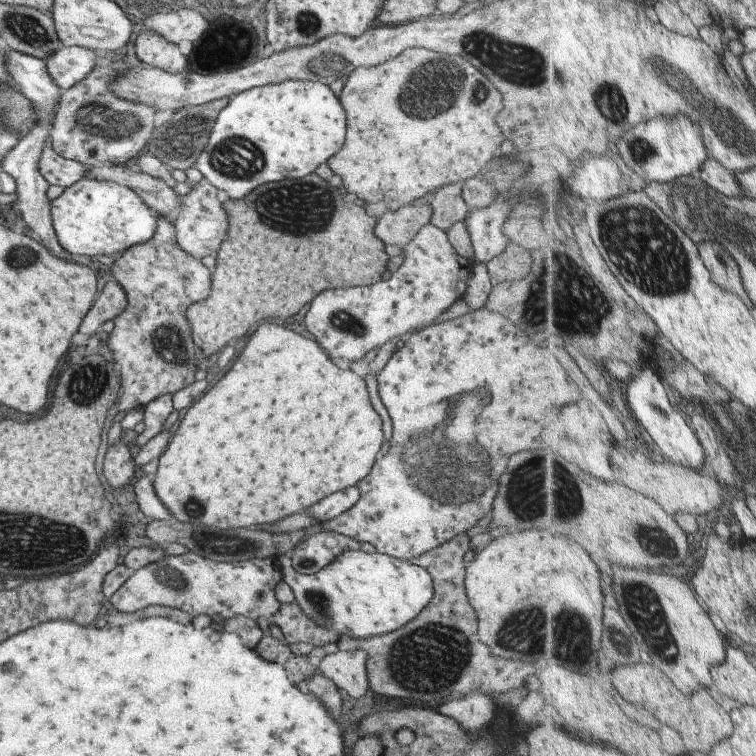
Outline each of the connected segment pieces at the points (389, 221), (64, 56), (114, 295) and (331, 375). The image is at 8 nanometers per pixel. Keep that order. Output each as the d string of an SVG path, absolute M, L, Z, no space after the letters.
M422 202L410 203L390 212L388 209L376 223L374 236L382 242L398 244L407 243L423 226L431 222L432 207Z
M62 46L44 60L44 66L56 86L65 91L78 84L100 61L103 55L95 50Z
M116 279L109 280L100 292L100 296L92 303L92 308L80 324L80 334L92 336L100 330L102 324L114 320L128 304L127 296Z
M266 322L250 336L246 348L242 348L240 352L232 368L226 372L226 376L222 376L222 380L218 380L210 390L205 391L198 400L194 400L186 408L178 430L172 435L168 448L160 455L158 468L152 475L154 490L160 502L172 512L172 519L182 524L206 524L218 528L250 528L250 526L256 528L259 527L258 524L262 526L262 524L277 523L290 514L303 512L332 493L356 487L360 480L370 474L376 456L385 441L382 418L370 402L364 379L354 374L352 370L338 368L314 338L306 338L302 334L296 334L294 330Z

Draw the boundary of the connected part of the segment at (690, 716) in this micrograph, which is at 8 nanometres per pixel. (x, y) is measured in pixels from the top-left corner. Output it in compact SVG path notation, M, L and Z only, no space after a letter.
M626 664L615 670L612 684L620 696L631 704L642 704L661 723L673 727L683 740L688 751L701 751L710 754L726 736L734 734L734 722L730 712L708 694L708 690L699 688L692 694L684 694L666 676L664 670L654 664Z

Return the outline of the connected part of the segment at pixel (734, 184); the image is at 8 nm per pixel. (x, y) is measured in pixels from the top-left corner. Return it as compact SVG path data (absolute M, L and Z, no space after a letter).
M713 157L704 162L697 176L707 185L722 192L723 195L728 195L732 198L743 196L742 184L738 180L738 175L730 172L725 164Z

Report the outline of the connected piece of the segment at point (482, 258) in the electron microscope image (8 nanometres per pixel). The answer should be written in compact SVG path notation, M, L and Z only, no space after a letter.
M494 202L486 208L469 210L465 220L474 250L474 256L469 259L471 266L488 264L489 260L504 252L509 245L509 240L504 234L504 224L510 212L512 212L510 206L504 210L504 203L494 204Z

